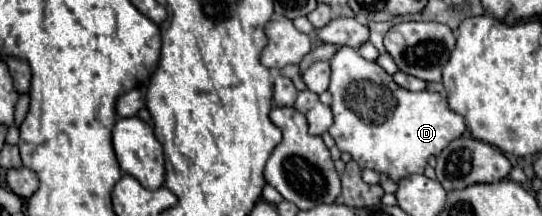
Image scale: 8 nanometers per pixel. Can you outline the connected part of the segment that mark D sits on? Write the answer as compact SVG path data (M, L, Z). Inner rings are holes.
M340 47L330 59L332 79L332 115L334 123L330 135L340 151L352 155L360 169L386 173L392 181L400 181L414 173L424 173L428 159L438 155L450 141L458 139L464 131L464 119L450 111L442 93L420 91L412 93L394 83L378 63L366 61L356 49Z

